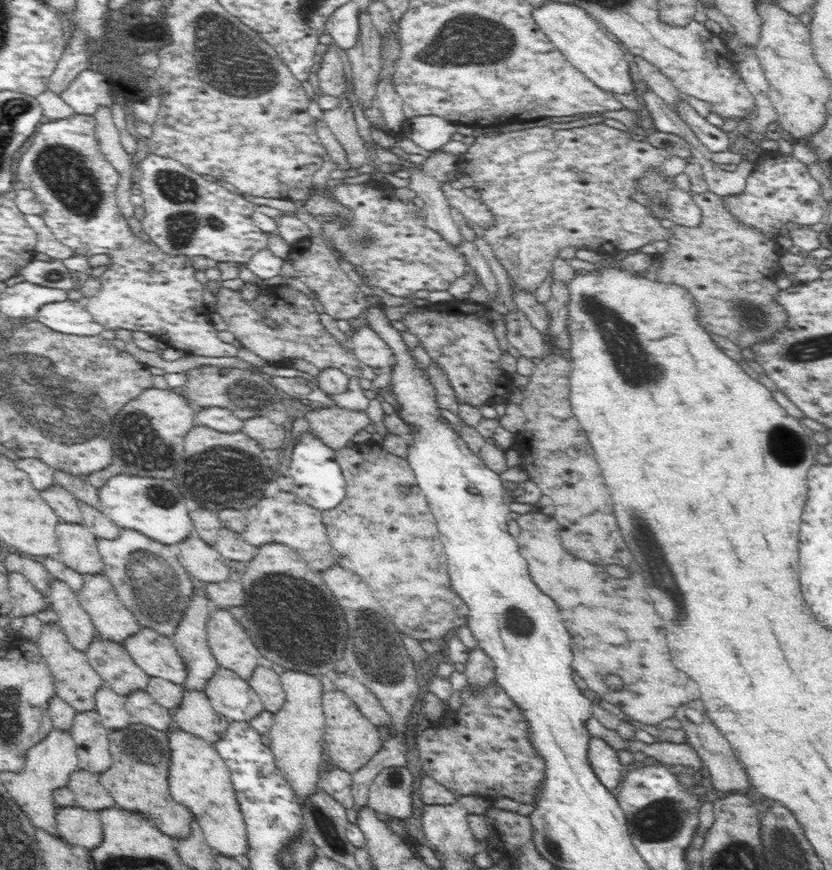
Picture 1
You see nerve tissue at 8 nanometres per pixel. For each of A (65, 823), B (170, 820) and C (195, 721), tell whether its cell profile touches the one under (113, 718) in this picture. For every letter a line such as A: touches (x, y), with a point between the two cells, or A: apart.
A: apart
B: touches (116, 729)
C: apart

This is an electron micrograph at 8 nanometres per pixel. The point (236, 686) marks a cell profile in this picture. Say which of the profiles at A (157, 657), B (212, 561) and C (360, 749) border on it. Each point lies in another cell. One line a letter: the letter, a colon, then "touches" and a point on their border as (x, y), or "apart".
A: apart
B: apart
C: apart

